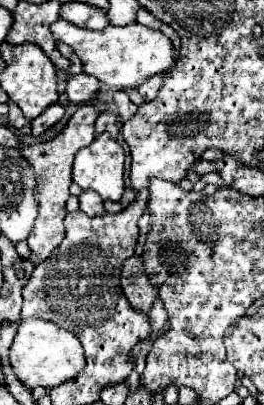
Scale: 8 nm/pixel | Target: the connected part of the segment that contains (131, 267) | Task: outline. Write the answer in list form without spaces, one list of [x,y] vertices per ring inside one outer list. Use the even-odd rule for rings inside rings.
[[[130,256],[124,262],[120,284],[122,284],[124,296],[128,298],[128,302],[134,310],[138,310],[142,314],[148,314],[152,310],[152,304],[158,298],[158,290],[154,290],[154,286],[150,286],[140,256]]]

